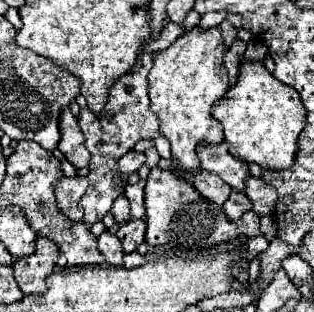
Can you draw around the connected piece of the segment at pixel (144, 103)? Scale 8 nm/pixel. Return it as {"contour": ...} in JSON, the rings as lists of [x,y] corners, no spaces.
{"contour":[[[142,68],[138,72],[124,74],[116,86],[110,90],[110,98],[104,106],[104,110],[96,116],[88,108],[80,112],[80,130],[84,132],[84,144],[92,154],[90,160],[90,172],[88,172],[88,192],[82,196],[80,206],[84,208],[84,224],[92,224],[96,220],[102,220],[106,212],[110,212],[114,198],[118,196],[118,180],[114,180],[116,174],[116,160],[130,152],[134,144],[142,138],[152,138],[158,132],[158,120],[150,112],[150,98],[148,98],[148,76],[150,70]]]}

